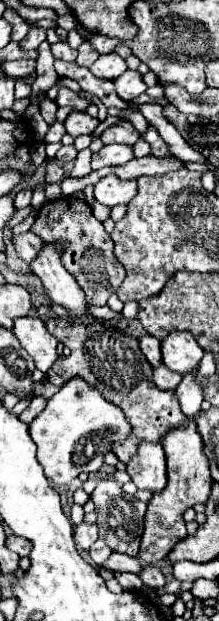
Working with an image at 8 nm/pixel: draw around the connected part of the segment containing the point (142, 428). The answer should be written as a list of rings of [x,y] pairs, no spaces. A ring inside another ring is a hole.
[[[47,318],[45,328],[65,346],[69,348],[69,356],[59,356],[55,364],[49,368],[47,378],[55,386],[63,386],[67,380],[79,376],[87,380],[95,390],[99,390],[107,402],[119,406],[131,424],[131,432],[127,442],[113,444],[113,452],[121,462],[129,462],[131,456],[137,452],[141,440],[159,442],[167,430],[181,426],[185,416],[179,408],[179,400],[175,392],[159,390],[153,380],[153,368],[147,364],[137,340],[115,326],[109,326],[101,320],[65,320],[65,318]]]

